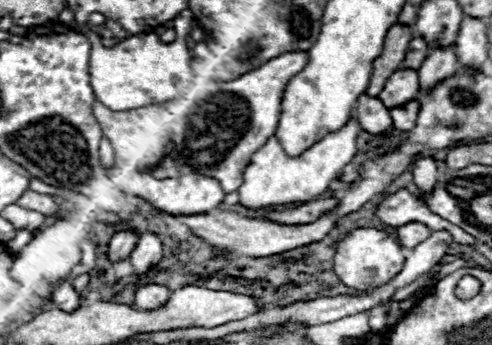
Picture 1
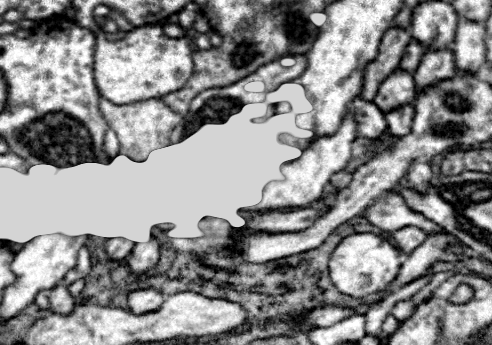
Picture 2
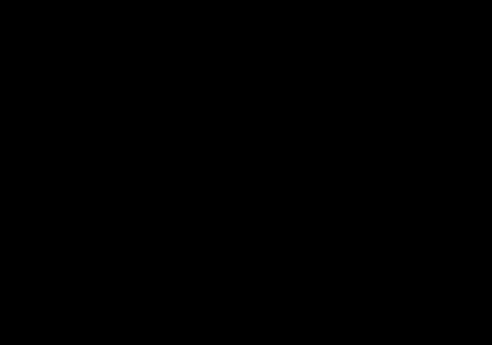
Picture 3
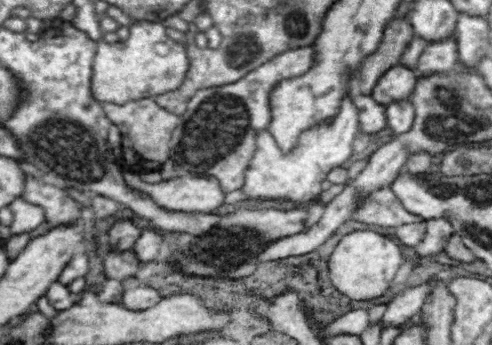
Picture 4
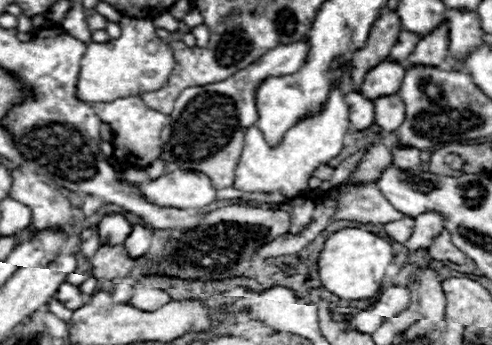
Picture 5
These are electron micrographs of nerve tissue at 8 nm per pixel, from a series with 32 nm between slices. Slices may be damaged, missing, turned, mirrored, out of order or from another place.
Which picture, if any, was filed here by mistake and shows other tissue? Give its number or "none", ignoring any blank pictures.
none

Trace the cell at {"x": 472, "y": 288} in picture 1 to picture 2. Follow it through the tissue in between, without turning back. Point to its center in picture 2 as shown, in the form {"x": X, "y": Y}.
{"x": 464, "y": 294}

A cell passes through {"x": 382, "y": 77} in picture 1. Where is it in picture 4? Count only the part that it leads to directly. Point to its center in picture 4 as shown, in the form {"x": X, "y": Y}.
{"x": 398, "y": 34}

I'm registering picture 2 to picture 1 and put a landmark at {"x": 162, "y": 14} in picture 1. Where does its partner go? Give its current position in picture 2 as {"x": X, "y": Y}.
{"x": 166, "y": 8}

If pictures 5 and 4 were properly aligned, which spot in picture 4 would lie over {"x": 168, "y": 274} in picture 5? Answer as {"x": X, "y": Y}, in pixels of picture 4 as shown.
{"x": 179, "y": 275}

